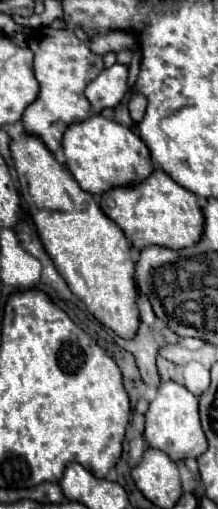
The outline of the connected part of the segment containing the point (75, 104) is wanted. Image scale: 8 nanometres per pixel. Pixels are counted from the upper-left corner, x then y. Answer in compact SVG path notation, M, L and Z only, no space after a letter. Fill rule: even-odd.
M35 29L27 45L35 53L35 79L41 89L39 97L25 109L21 123L27 135L37 135L51 153L57 153L63 145L65 129L91 117L91 105L83 91L103 71L103 57L93 55L87 43L79 41L71 29Z

